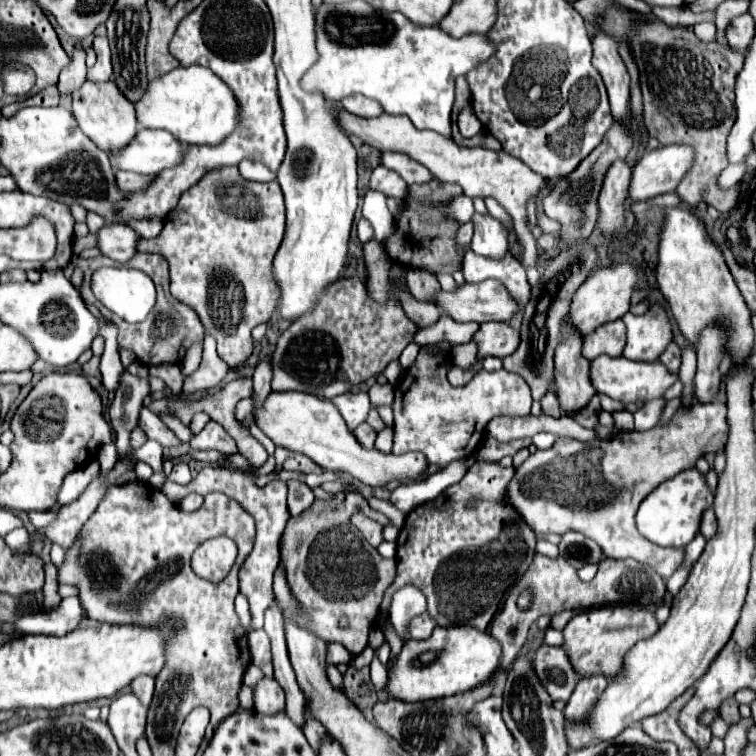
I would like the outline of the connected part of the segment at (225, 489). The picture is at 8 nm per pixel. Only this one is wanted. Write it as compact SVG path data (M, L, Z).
M204 467L204 471L200 471L196 475L196 479L192 479L186 485L186 491L198 491L206 489L206 491L220 491L232 499L236 499L256 521L256 543L252 553L246 557L242 569L240 569L240 591L248 597L250 614L252 616L252 628L260 629L264 624L264 611L274 603L274 593L272 593L272 575L280 563L280 555L278 555L278 539L286 527L286 521L290 519L288 507L286 507L286 493L288 487L282 481L274 481L268 483L264 487L258 487L254 483L254 479L248 473L236 473L224 467Z

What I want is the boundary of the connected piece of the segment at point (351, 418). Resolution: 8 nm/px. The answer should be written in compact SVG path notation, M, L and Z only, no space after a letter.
M364 391L338 395L336 399L332 399L332 403L342 413L342 417L344 417L344 421L346 421L346 425L348 425L350 431L354 431L362 421L366 421L368 411L372 409L368 393L364 393Z

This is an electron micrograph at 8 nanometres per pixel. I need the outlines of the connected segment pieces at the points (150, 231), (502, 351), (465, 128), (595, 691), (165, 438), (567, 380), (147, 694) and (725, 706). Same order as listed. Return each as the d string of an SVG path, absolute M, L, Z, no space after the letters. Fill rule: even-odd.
M142 219L140 223L128 223L134 231L138 231L144 239L154 239L156 235L160 235L164 221L162 219Z
M492 321L492 323L482 323L478 333L474 335L474 341L478 343L478 355L480 357L508 357L516 351L520 345L520 331L510 327L504 321Z
M470 105L460 111L460 115L458 115L458 129L460 129L460 133L464 137L474 137L482 129L482 123L478 121L478 117L474 115Z
M588 677L580 679L572 697L566 703L564 717L568 723L582 723L588 717L588 711L594 709L598 697L604 693L608 681L604 677Z
M142 409L142 411L140 411L140 423L138 423L138 425L146 431L148 439L158 441L162 447L180 445L180 439L162 423L162 419L160 419L158 415L150 413L148 409Z
M562 329L562 341L554 355L554 383L560 407L566 413L580 411L596 395L590 379L590 361L580 353L582 341L574 329Z
M140 675L130 683L130 687L132 687L132 693L140 699L140 703L144 707L148 707L152 701L152 695L154 695L154 677Z
M733 698L724 700L719 708L719 715L728 725L734 725L740 721L738 703Z

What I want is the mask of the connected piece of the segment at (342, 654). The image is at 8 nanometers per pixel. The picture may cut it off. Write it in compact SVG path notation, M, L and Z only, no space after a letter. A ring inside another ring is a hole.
M330 643L328 645L328 663L330 665L338 665L338 663L350 663L352 661L352 655L348 653L348 649L340 643Z

